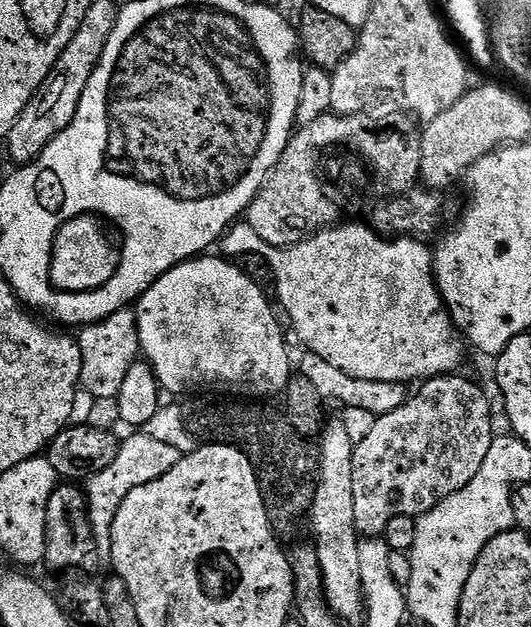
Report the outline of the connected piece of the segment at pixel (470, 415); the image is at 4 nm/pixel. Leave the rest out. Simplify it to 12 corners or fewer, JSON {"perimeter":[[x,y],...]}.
{"perimeter":[[423,381],[352,449],[354,522],[383,537],[482,470],[492,404]]}

